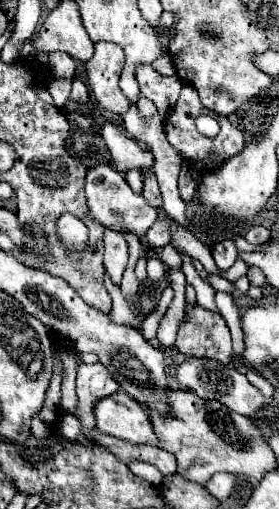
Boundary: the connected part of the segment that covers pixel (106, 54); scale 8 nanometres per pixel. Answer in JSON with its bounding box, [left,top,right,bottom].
[85,41,129,115]

